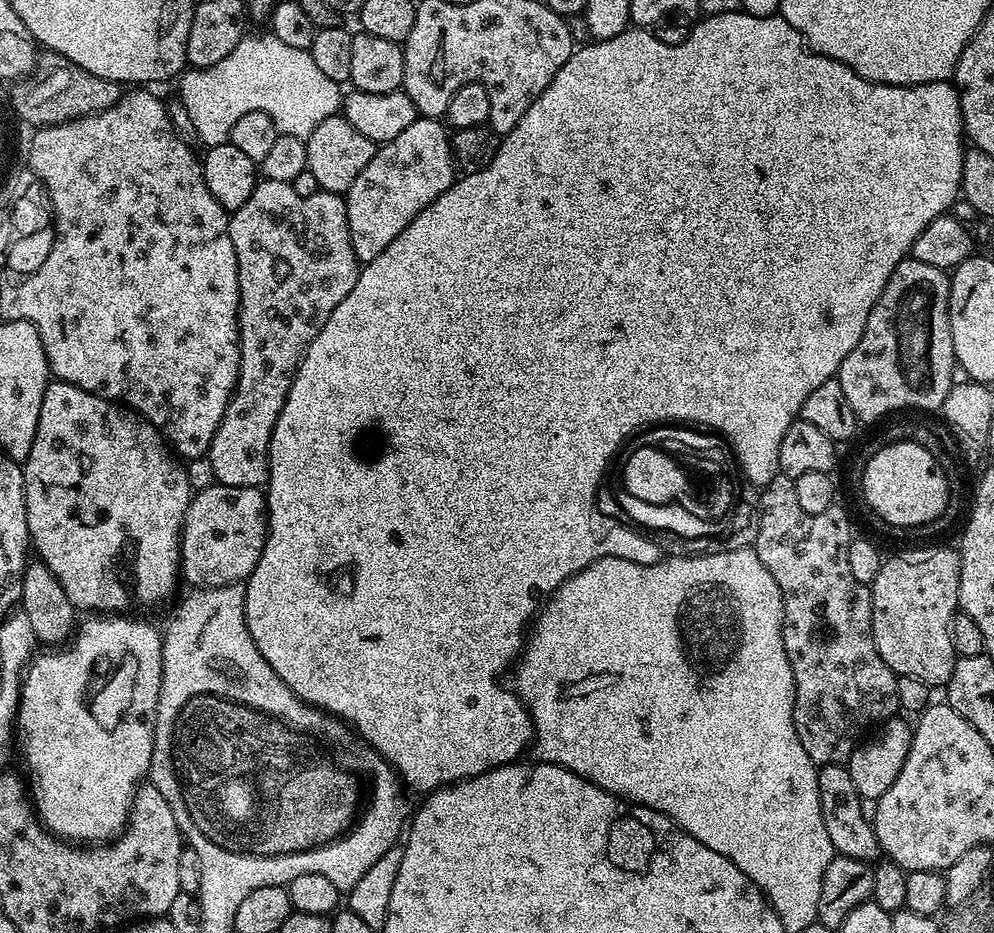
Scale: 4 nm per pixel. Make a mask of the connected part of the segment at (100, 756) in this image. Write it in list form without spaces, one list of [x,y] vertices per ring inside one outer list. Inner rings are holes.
[[[128,614],[89,615],[85,619],[88,621],[75,629],[67,646],[33,655],[23,673],[15,720],[18,752],[20,748],[28,767],[30,799],[36,815],[52,835],[65,842],[115,840],[128,822],[138,785],[152,767],[164,638],[159,627],[136,619],[140,618]]]

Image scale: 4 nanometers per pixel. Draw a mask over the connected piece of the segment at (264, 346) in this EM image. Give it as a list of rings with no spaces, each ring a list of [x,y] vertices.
[[[261,179],[256,185],[254,194],[237,212],[231,213],[228,222],[228,233],[230,242],[234,242],[236,247],[236,257],[238,258],[238,286],[240,287],[240,373],[236,389],[232,392],[230,402],[226,406],[226,414],[214,434],[214,438],[208,447],[207,460],[210,466],[214,466],[214,478],[216,483],[226,486],[242,486],[243,488],[260,488],[268,483],[268,451],[270,450],[270,438],[274,434],[274,426],[278,422],[278,414],[282,414],[282,406],[288,397],[288,391],[292,385],[294,374],[318,330],[326,326],[326,318],[338,310],[338,302],[354,290],[354,282],[358,282],[360,277],[361,261],[356,259],[354,246],[350,242],[350,230],[348,229],[348,219],[346,218],[346,206],[344,196],[335,192],[315,192],[310,194],[310,198],[302,198],[294,194],[291,184],[286,182],[274,182],[273,180]]]

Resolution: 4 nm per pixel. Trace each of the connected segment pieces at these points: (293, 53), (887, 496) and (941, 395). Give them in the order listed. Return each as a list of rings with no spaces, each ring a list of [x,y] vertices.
[[[264,30],[258,34],[246,34],[230,54],[216,62],[213,66],[187,69],[179,79],[181,103],[190,115],[193,133],[205,144],[205,147],[228,143],[234,123],[251,111],[260,110],[274,121],[274,126],[282,136],[298,136],[306,138],[318,126],[318,122],[326,122],[326,118],[337,115],[342,108],[342,88],[334,83],[314,63],[311,51],[294,50],[294,46],[286,46],[278,42],[276,35]]]
[[[911,439],[886,445],[865,466],[864,500],[896,528],[916,528],[940,520],[948,502],[948,484],[941,464]]]
[[[911,258],[898,262],[874,310],[870,310],[870,318],[866,318],[866,330],[862,330],[858,346],[854,346],[850,354],[846,354],[838,373],[842,391],[850,401],[857,421],[876,420],[887,412],[898,411],[899,408],[939,409],[943,405],[946,394],[954,383],[952,368],[954,372],[957,367],[948,321],[949,283],[949,273],[943,268],[926,266],[926,262]]]

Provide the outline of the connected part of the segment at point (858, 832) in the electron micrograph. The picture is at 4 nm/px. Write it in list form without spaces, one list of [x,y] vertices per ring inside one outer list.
[[[822,764],[816,777],[818,802],[822,802],[822,822],[826,822],[826,834],[830,834],[830,842],[836,853],[865,862],[879,861],[882,856],[880,843],[869,813],[864,813],[866,804],[858,794],[858,786],[854,786],[854,778],[850,778],[850,770],[844,764]]]

